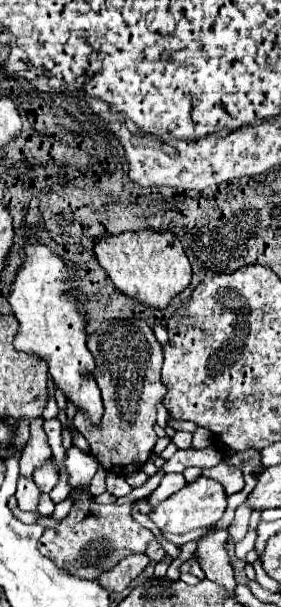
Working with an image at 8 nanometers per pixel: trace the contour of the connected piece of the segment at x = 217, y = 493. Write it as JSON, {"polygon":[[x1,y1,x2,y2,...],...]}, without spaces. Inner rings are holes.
{"polygon":[[201,476,195,482,185,484,177,494,171,494,165,502,153,506,149,512,149,518,157,524,159,530,165,530,171,534,185,534,189,530,203,528,203,526,209,526,209,524,221,520,225,508,227,508,227,494,225,494,223,486,215,480]]}

